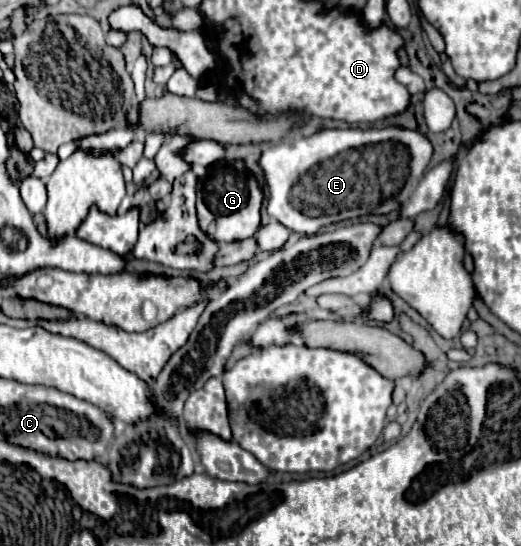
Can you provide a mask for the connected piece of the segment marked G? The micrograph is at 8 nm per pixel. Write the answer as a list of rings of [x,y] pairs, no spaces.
[[[218,161],[210,173],[198,181],[198,221],[200,229],[216,243],[248,239],[260,227],[260,205],[262,191],[254,175],[248,173],[242,161]]]

